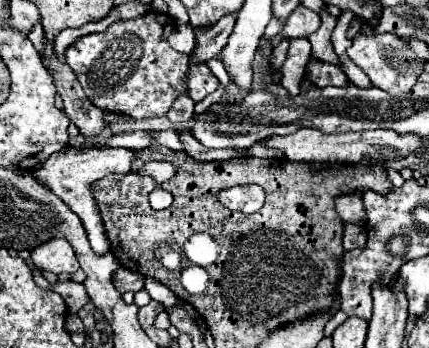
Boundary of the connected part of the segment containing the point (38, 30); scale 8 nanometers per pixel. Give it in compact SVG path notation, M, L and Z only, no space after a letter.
M41 24L39 26L35 26L33 30L31 30L31 34L29 34L29 40L33 42L33 46L41 52L41 54L45 54L45 34L43 34L43 28L41 28Z

